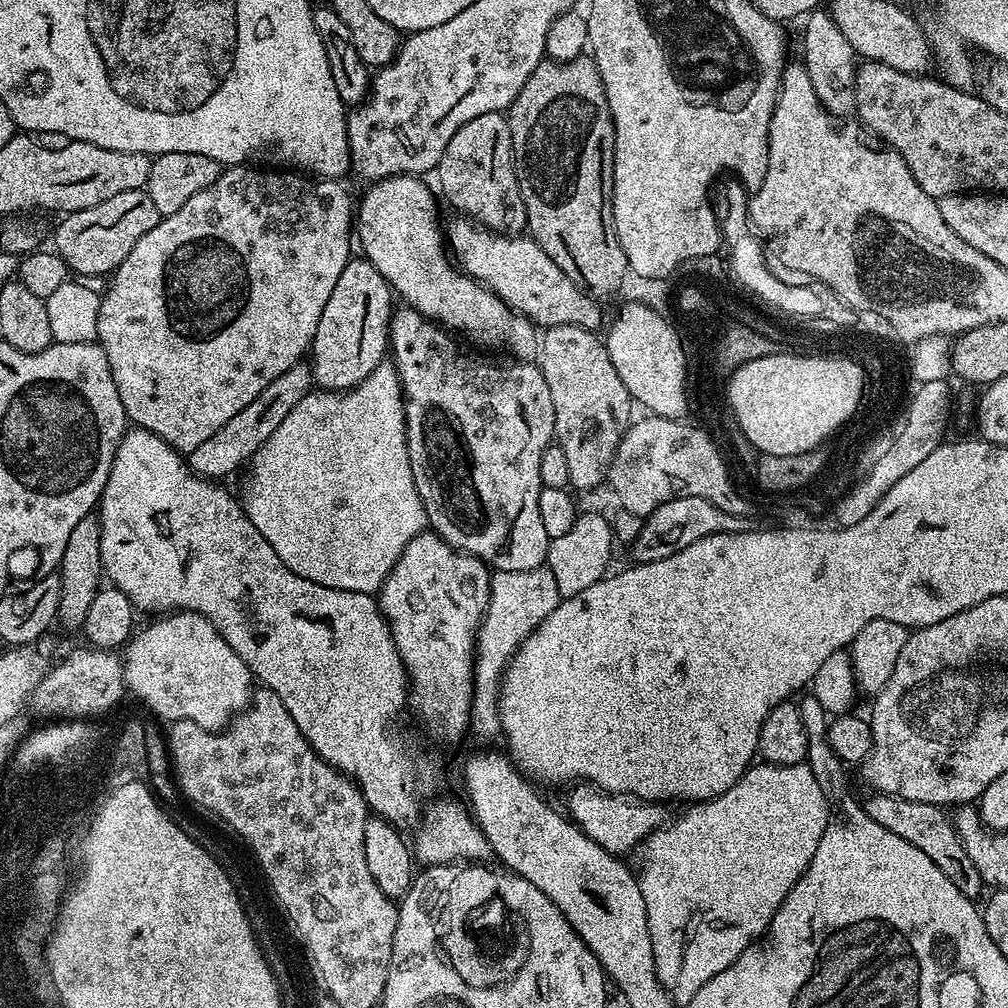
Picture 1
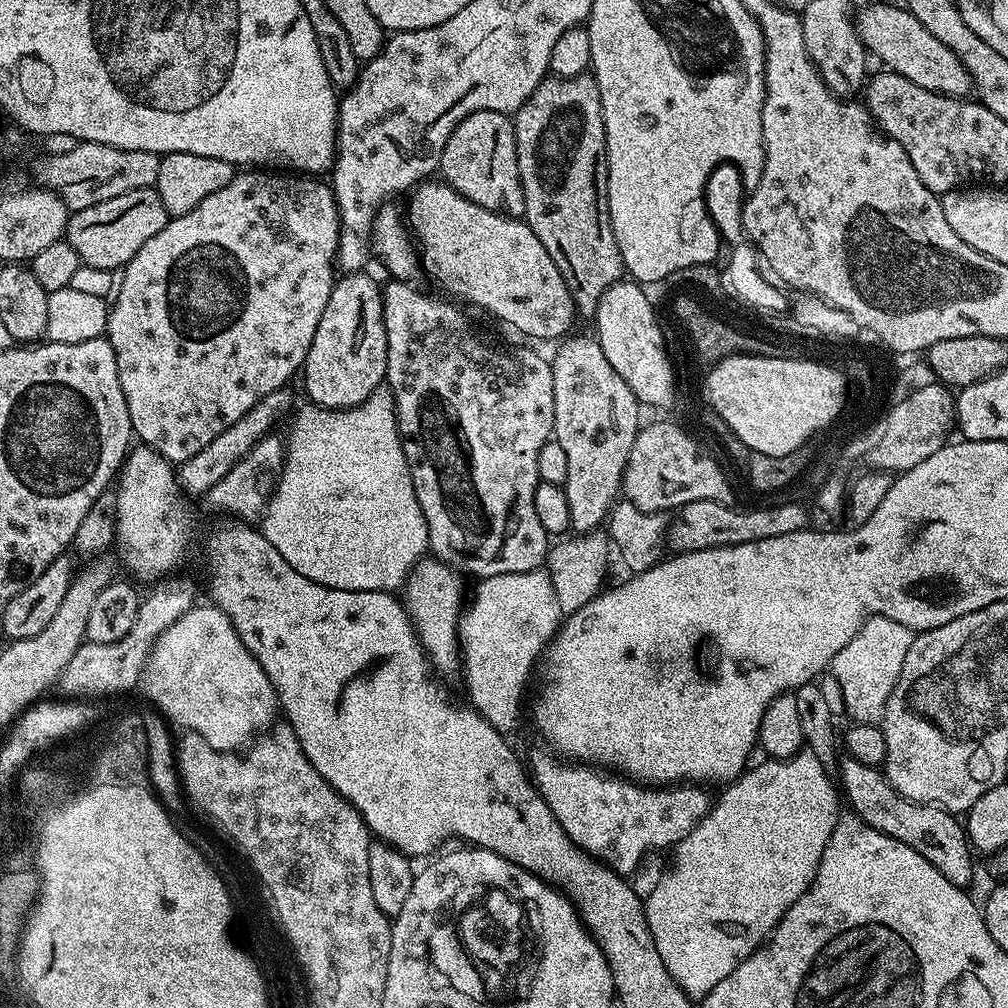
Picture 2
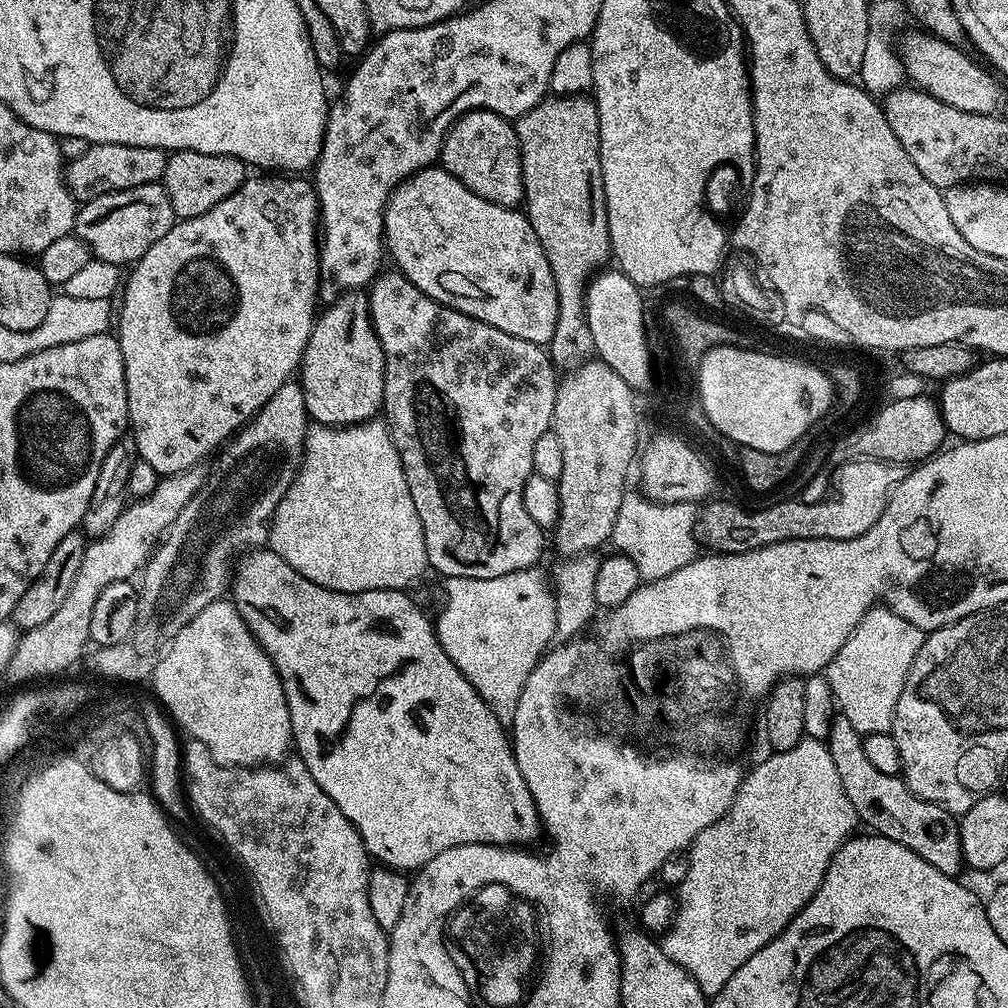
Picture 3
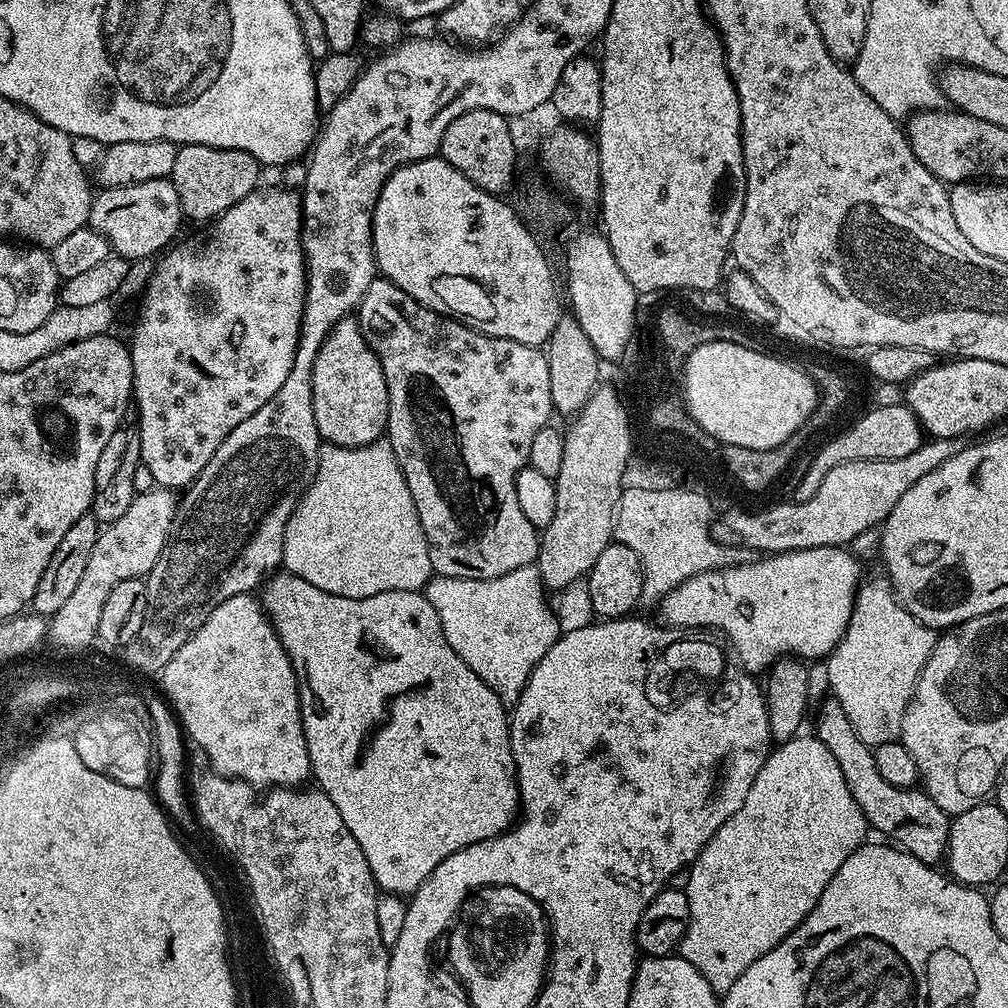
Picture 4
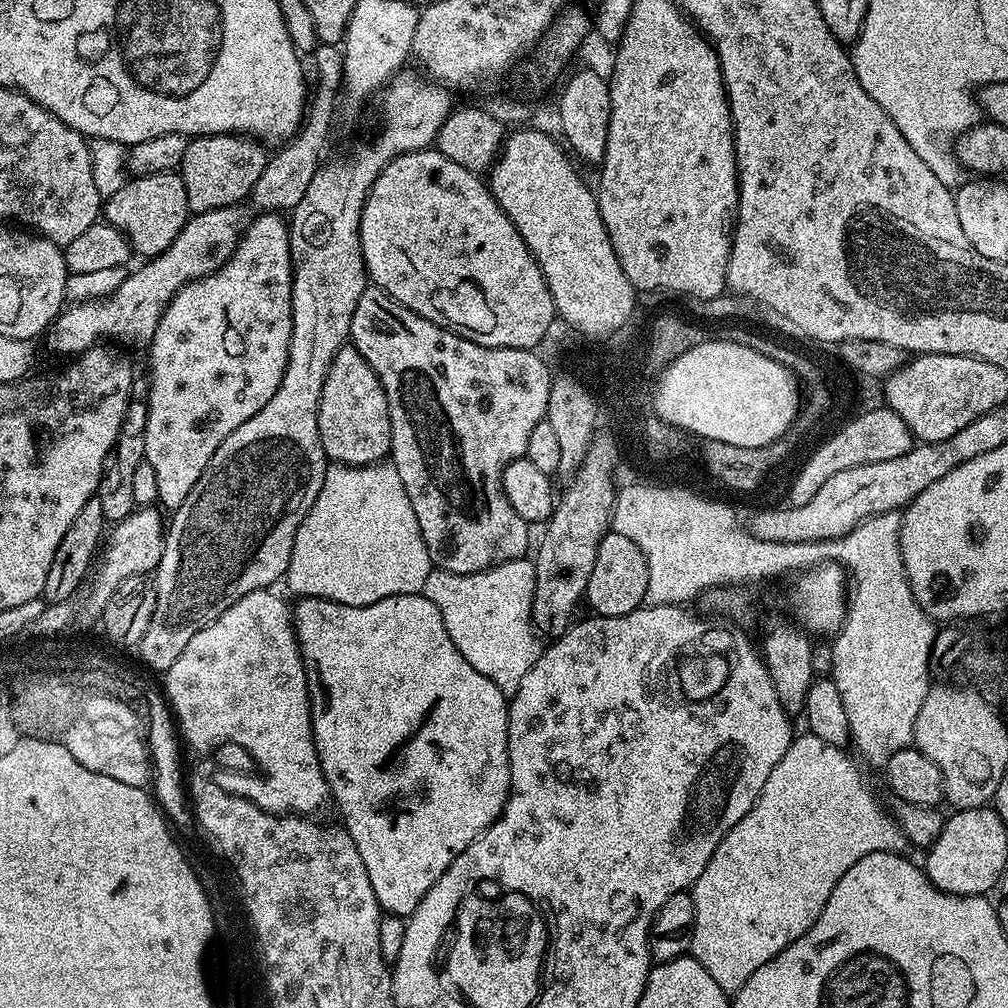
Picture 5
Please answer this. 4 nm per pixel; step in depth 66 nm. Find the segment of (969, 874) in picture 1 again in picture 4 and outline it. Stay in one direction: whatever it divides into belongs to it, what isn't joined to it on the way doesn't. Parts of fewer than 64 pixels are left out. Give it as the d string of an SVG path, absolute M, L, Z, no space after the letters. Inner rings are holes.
M828 694L819 701L818 708L820 713L816 716L814 735L822 742L822 746L826 746L826 750L830 750L830 754L834 754L850 794L854 794L854 800L868 819L869 829L876 831L877 828L884 835L881 837L887 838L895 847L903 848L914 858L933 866L939 865L948 850L952 825L948 813L943 812L927 792L916 788L899 788L878 774L878 762L874 762L873 749L862 742L858 730L850 722L846 710L842 710L842 702L838 702L836 696Z

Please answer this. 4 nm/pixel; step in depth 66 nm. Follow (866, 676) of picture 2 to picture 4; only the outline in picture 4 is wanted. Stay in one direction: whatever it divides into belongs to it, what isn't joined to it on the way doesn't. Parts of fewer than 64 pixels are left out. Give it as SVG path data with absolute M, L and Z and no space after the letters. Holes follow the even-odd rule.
M887 579L868 580L861 583L856 593L856 604L852 607L852 617L848 623L848 629L838 646L827 657L829 666L829 686L831 695L842 702L842 710L850 718L850 722L858 730L862 742L869 746L885 744L891 740L899 740L902 718L906 714L906 706L914 694L914 686L922 674L922 666L930 658L934 650L937 633L927 628L910 610L906 610L896 599L896 593L892 591L892 585Z

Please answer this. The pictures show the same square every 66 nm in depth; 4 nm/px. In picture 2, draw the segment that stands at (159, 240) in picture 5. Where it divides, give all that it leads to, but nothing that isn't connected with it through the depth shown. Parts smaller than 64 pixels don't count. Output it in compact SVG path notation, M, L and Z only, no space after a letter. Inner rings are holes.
M155 188L130 190L130 194L118 194L118 198L106 198L106 202L98 202L98 206L86 206L86 210L71 213L66 239L74 246L74 254L78 254L81 264L112 272L123 269L158 230L166 227L169 219Z

